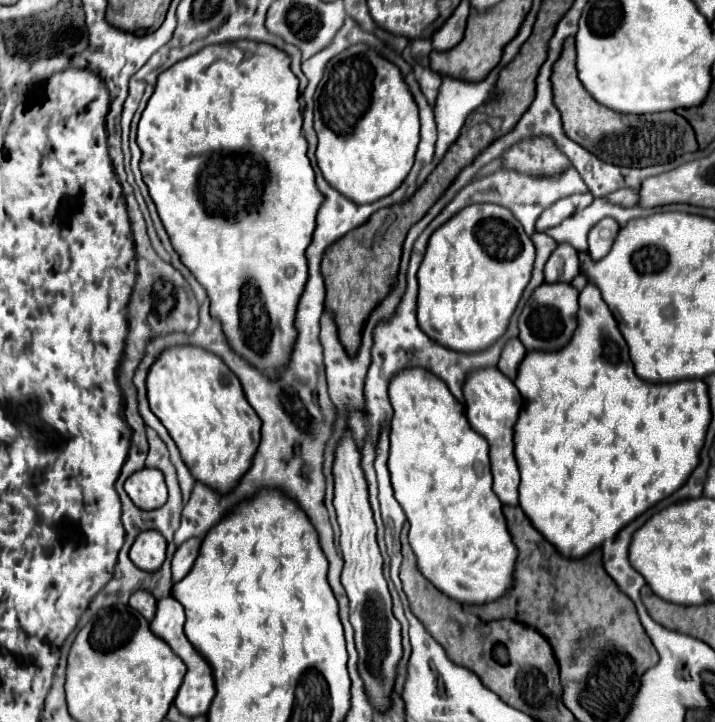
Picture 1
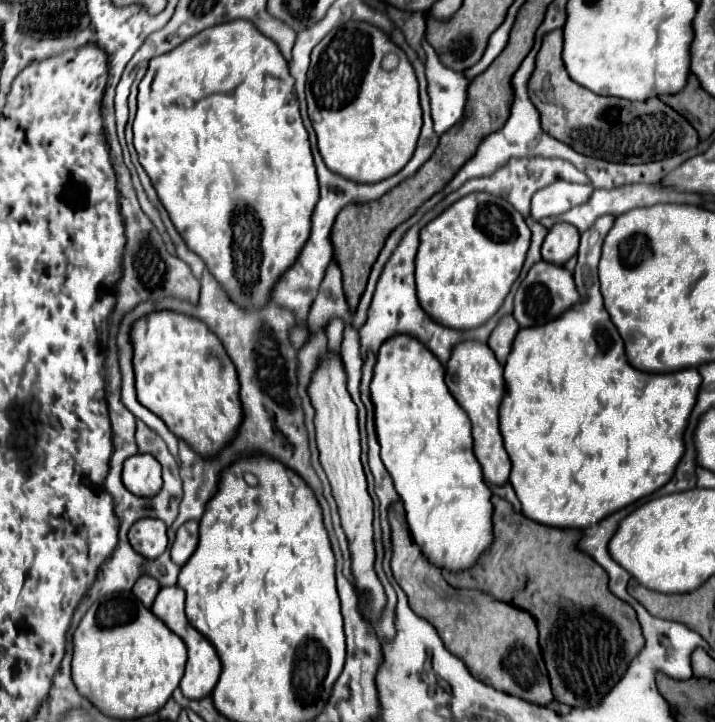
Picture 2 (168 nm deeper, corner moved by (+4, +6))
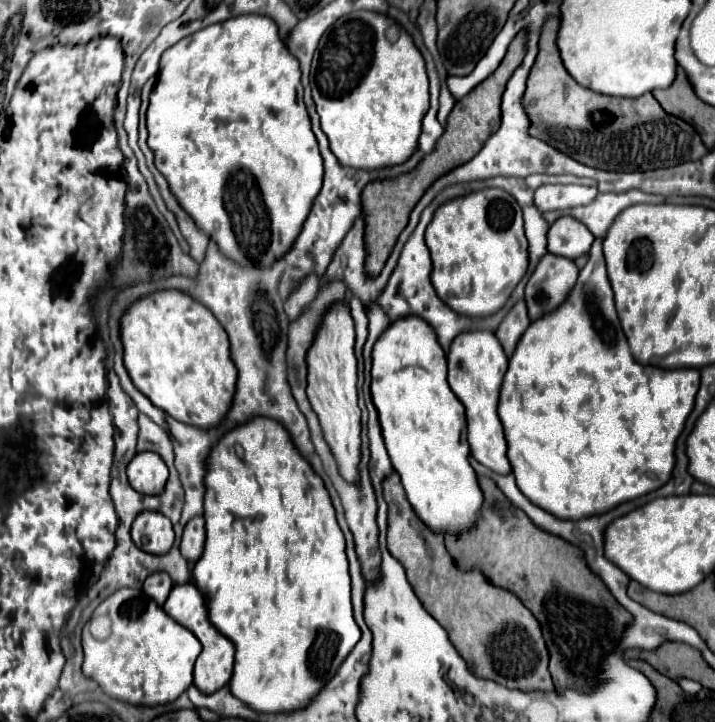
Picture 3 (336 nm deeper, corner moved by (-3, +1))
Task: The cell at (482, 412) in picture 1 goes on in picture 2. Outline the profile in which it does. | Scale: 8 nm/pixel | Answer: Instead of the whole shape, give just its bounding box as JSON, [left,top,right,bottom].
[446,342,512,486]

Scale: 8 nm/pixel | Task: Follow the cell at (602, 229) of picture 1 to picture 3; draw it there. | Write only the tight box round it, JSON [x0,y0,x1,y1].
[499,239,699,519]

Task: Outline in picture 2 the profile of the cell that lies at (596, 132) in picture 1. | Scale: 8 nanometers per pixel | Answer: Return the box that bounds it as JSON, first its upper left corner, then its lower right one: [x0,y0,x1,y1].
[528,30,698,164]

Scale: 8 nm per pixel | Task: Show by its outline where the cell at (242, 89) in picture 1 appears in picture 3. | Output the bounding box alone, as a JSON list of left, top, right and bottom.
[147,15,323,267]

